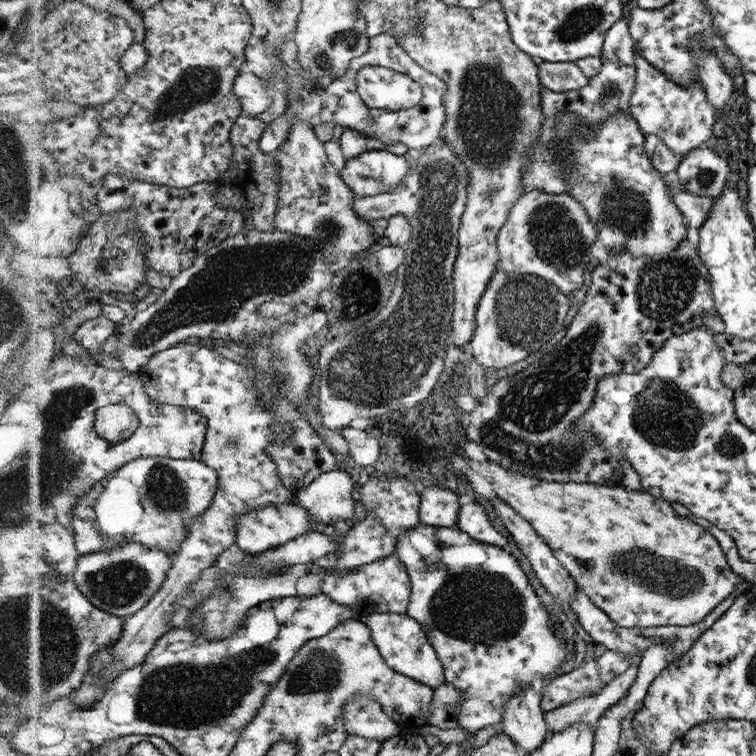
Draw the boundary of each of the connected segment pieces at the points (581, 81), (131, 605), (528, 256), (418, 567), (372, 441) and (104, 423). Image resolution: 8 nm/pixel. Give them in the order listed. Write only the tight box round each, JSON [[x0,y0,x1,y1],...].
[[540,61,589,92],[75,541,172,618],[497,189,596,294],[395,522,566,738],[341,426,378,468],[96,405,141,443]]

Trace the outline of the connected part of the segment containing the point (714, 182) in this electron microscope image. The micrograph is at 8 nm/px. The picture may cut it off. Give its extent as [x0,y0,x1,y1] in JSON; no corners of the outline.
[674,145,734,198]

